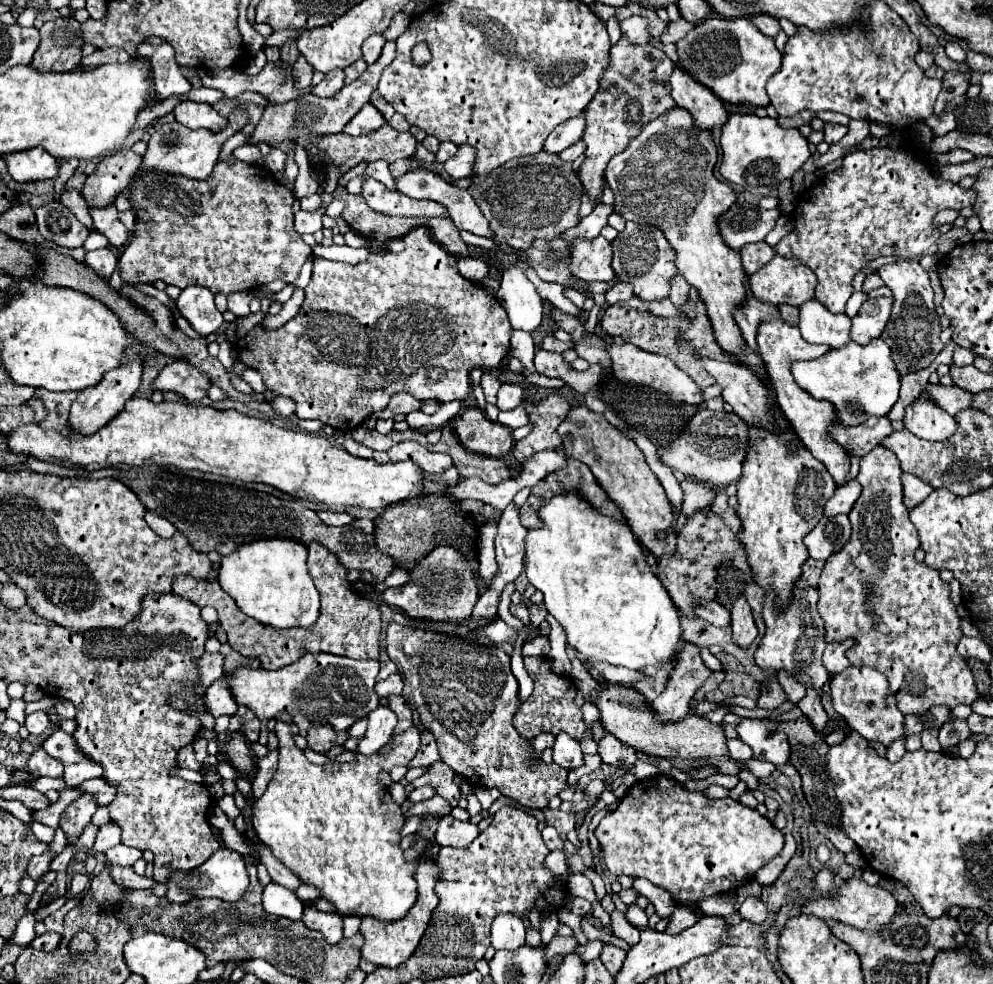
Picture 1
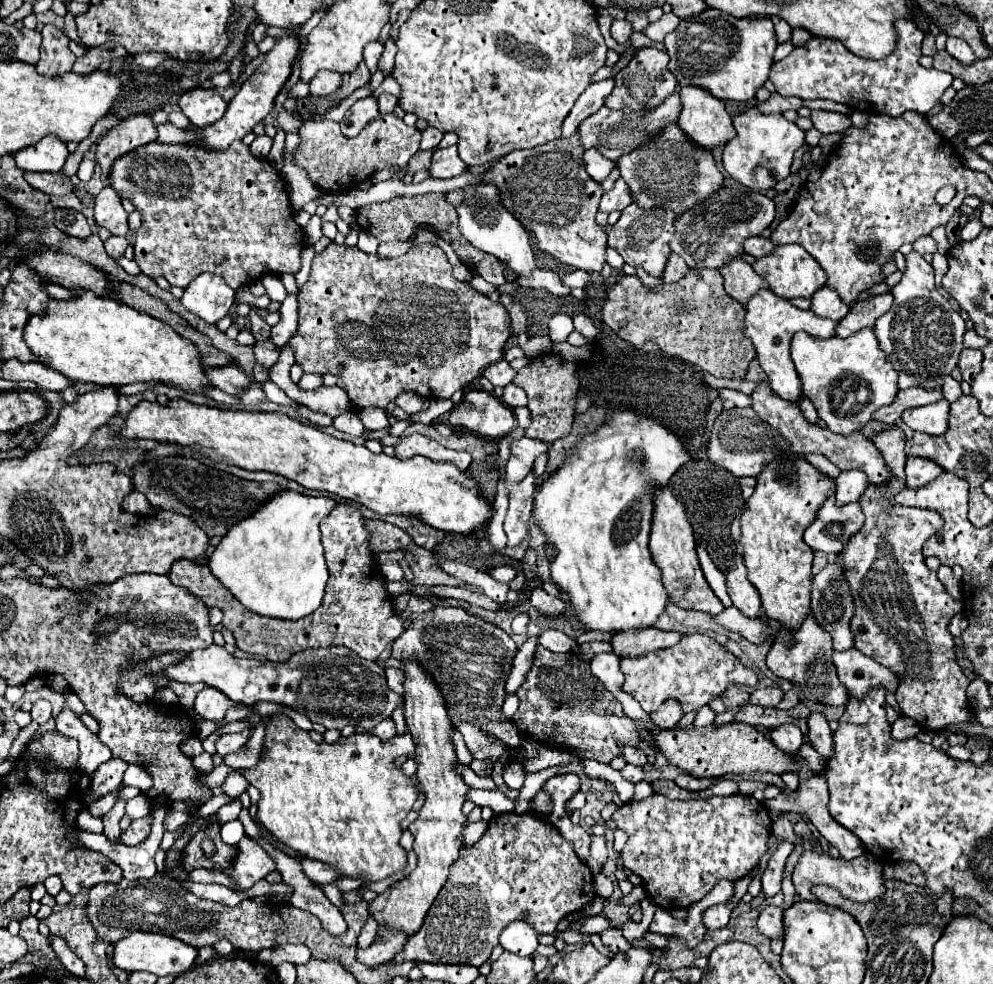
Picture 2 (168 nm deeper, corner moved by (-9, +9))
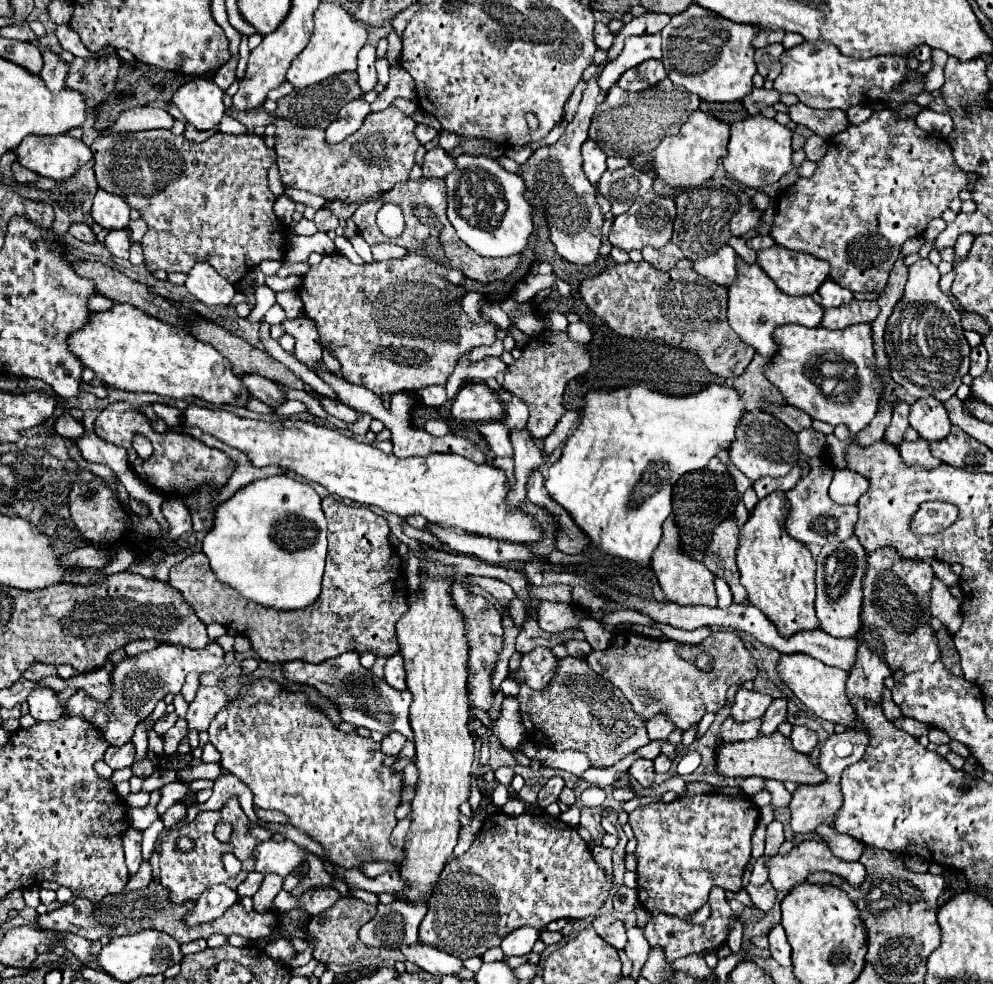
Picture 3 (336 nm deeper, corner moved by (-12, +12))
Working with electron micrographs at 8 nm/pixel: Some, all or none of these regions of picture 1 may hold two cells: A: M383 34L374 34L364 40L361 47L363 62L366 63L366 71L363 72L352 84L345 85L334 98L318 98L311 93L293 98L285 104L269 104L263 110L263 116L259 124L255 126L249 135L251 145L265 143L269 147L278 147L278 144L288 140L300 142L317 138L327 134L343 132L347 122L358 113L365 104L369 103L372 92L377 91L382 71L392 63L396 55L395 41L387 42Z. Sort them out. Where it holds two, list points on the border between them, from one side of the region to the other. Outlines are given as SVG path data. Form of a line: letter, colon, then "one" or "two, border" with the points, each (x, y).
A: two, border (387, 42), (382, 47), (375, 61), (367, 65)

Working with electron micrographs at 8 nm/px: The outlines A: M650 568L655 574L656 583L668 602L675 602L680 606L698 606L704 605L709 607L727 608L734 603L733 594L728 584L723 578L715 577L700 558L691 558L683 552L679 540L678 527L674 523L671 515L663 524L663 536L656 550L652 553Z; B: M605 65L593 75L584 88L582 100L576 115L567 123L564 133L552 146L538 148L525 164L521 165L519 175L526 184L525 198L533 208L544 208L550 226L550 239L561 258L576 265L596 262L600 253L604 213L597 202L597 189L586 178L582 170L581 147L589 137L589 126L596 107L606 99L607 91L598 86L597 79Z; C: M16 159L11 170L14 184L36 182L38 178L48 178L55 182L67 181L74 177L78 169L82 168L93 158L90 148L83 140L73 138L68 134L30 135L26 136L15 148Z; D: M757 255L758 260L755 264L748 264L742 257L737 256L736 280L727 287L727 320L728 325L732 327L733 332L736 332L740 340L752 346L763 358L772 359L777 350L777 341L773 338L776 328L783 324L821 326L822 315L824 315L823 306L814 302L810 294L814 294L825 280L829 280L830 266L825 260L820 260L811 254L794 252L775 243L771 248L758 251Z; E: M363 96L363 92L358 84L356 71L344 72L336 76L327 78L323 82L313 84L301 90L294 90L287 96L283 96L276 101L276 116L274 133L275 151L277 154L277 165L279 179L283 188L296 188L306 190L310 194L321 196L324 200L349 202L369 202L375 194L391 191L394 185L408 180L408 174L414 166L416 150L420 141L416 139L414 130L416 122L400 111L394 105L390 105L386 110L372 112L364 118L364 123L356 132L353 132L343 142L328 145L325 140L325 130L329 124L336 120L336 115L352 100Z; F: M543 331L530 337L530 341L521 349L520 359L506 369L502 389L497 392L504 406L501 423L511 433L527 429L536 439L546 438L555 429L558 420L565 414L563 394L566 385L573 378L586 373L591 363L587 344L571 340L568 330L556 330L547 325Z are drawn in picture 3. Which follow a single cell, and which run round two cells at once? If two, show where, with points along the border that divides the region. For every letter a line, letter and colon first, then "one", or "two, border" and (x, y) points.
A: two, border (715, 577), (714, 588), (717, 606)
B: one
C: two, border (17, 160), (20, 164), (41, 177)
D: two, border (757, 262), (771, 280), (786, 293), (798, 296), (809, 295)
E: two, border (277, 118), (284, 117), (294, 124), (317, 127), (324, 130)
F: two, border (502, 389), (516, 395), (527, 407), (525, 428)

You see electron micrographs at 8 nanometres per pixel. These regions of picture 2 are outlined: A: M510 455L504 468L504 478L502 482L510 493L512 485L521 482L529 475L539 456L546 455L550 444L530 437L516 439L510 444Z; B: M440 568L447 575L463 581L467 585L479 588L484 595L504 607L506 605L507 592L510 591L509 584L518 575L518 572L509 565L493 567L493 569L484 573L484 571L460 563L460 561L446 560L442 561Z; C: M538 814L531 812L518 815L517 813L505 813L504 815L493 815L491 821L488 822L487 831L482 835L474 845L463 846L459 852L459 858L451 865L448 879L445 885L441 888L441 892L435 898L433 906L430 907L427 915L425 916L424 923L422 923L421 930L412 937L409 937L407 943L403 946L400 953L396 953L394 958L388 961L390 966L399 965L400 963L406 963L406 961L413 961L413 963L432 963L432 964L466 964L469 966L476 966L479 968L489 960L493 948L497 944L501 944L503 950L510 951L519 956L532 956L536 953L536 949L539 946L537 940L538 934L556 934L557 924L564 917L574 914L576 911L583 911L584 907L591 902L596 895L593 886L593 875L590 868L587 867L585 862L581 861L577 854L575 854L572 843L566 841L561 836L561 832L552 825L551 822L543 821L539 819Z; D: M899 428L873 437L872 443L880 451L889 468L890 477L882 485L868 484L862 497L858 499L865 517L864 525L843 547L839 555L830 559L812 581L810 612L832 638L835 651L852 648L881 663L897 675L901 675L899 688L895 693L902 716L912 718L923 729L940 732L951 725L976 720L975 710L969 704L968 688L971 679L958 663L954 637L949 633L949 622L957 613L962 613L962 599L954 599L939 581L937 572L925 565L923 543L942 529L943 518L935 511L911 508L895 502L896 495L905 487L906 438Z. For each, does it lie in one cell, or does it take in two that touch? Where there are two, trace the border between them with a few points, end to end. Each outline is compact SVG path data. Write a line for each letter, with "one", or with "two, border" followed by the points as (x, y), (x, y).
A: one
B: two, border (487, 573), (498, 580), (508, 585)
C: two, border (538, 933), (526, 921), (515, 919), (500, 931), (498, 936), (499, 943)
D: two, border (835, 557), (852, 599), (853, 613), (849, 627), (854, 647)

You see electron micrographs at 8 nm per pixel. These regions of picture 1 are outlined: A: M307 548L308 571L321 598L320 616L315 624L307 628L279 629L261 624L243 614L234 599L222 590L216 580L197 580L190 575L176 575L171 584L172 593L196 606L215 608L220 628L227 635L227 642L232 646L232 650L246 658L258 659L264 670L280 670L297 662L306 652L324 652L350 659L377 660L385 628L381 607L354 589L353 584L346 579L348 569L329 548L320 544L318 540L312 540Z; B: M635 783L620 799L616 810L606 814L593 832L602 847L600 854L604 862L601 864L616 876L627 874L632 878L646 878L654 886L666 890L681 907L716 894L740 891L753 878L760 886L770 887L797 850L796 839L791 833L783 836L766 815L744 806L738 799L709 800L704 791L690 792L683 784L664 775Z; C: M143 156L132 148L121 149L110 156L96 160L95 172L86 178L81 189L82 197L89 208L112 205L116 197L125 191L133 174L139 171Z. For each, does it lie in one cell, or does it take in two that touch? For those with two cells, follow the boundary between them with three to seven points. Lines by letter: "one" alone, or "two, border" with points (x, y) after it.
A: one
B: two, border (785, 836), (784, 843), (777, 854), (754, 877)
C: one

